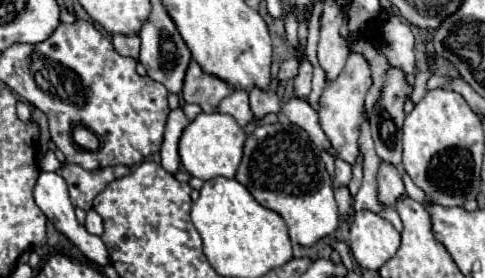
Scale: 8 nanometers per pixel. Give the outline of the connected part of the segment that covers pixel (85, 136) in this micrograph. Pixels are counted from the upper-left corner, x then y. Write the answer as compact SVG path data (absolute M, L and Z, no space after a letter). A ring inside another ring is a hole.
M75 126L73 128L73 141L81 150L89 150L91 152L91 150L99 148L97 136L93 132L89 132L87 128L83 128L83 126Z

